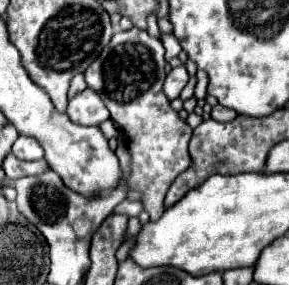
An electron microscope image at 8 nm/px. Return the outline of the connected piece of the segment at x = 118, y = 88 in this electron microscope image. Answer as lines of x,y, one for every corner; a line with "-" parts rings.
131,28
127,32
113,34
111,42
85,70
85,80
93,88
111,112
111,120
119,124
123,136
127,134
127,146
131,152
131,176
129,188
143,194
143,206
151,220
159,220
163,214
163,198
171,182
191,166
187,144
191,140
191,128
171,108
163,94
165,80
165,48
159,38
151,38
145,30

